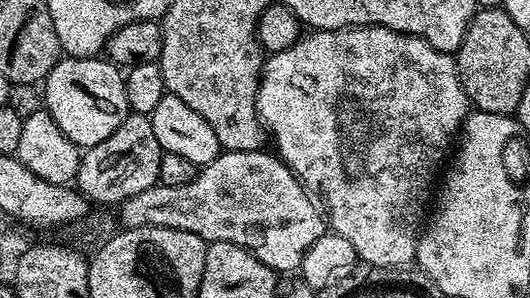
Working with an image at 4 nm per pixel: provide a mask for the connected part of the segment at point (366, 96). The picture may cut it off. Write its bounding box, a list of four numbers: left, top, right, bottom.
[256,25,470,271]

